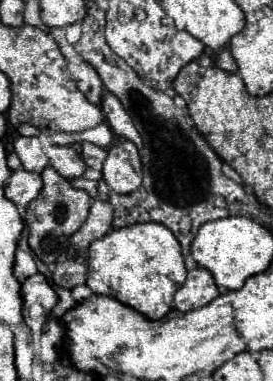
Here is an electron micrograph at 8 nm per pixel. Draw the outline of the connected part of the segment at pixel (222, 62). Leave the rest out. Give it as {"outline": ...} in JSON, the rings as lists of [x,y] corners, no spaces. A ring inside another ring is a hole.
{"outline":[[[223,49],[221,53],[219,53],[219,57],[217,57],[217,67],[221,67],[223,71],[229,71],[229,73],[237,73],[237,63],[235,63],[235,59],[231,57],[231,53],[229,53],[229,49]]]}

